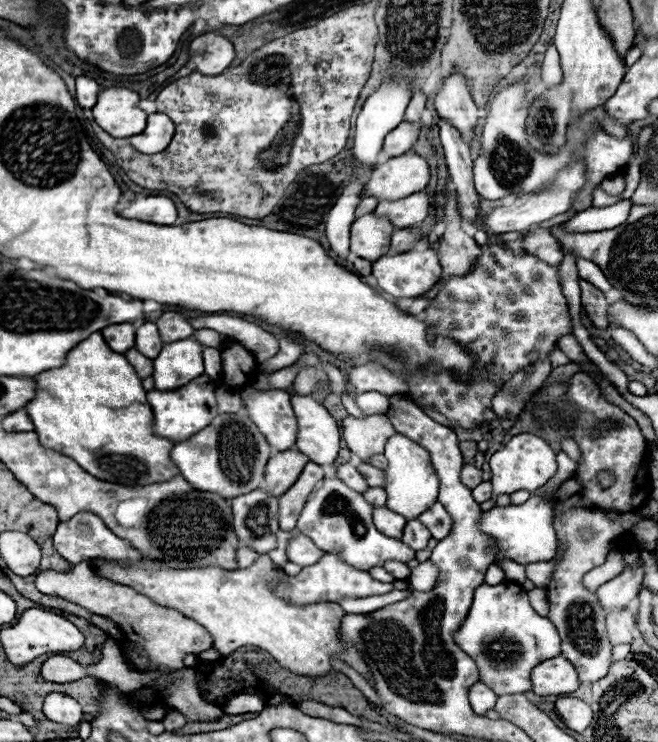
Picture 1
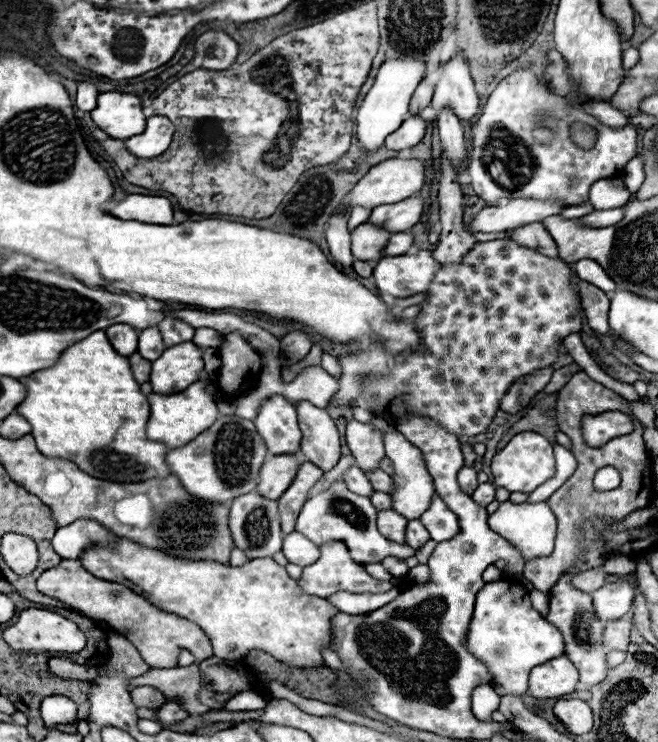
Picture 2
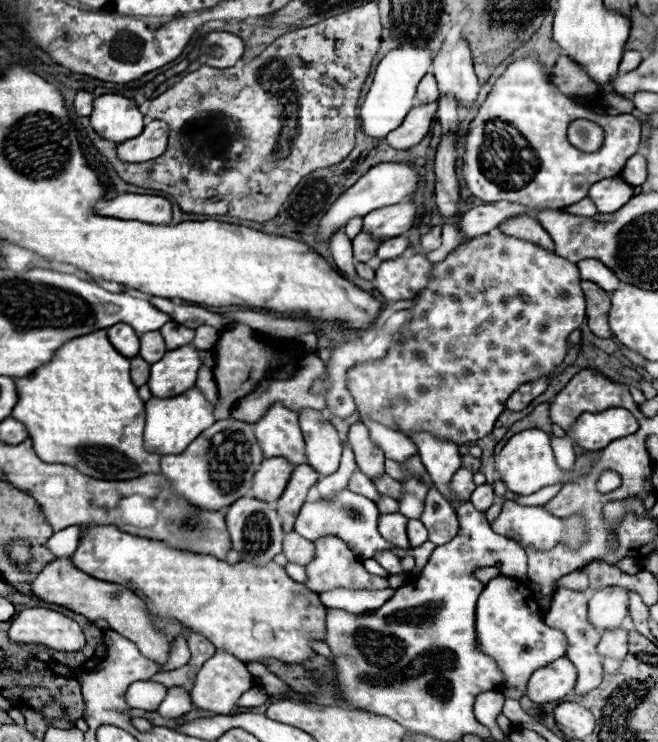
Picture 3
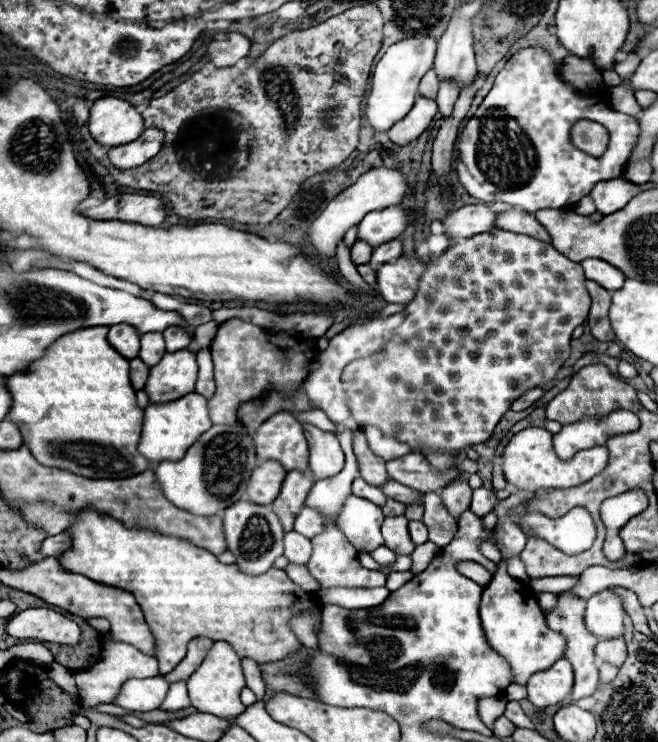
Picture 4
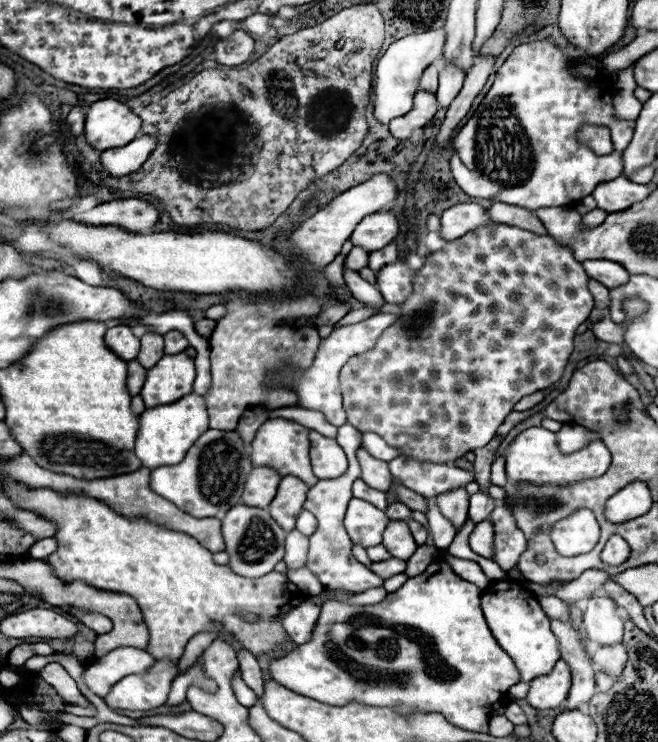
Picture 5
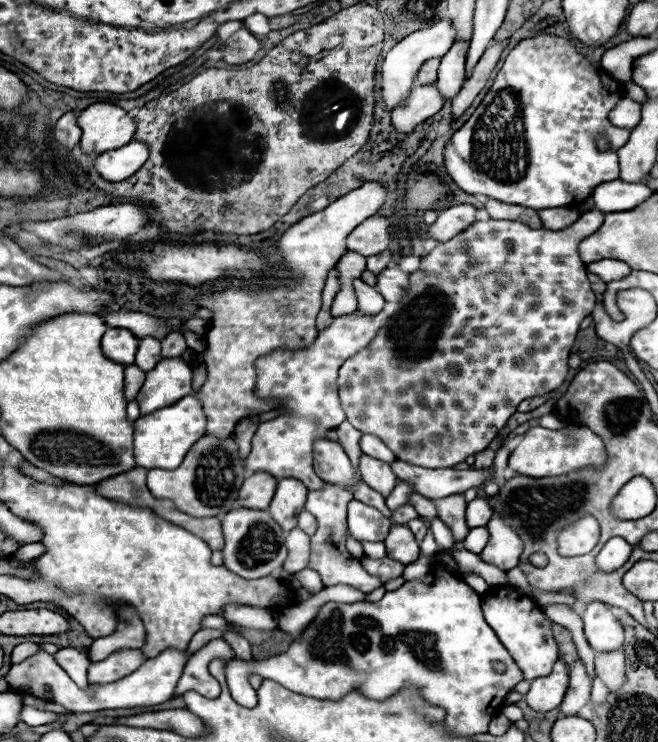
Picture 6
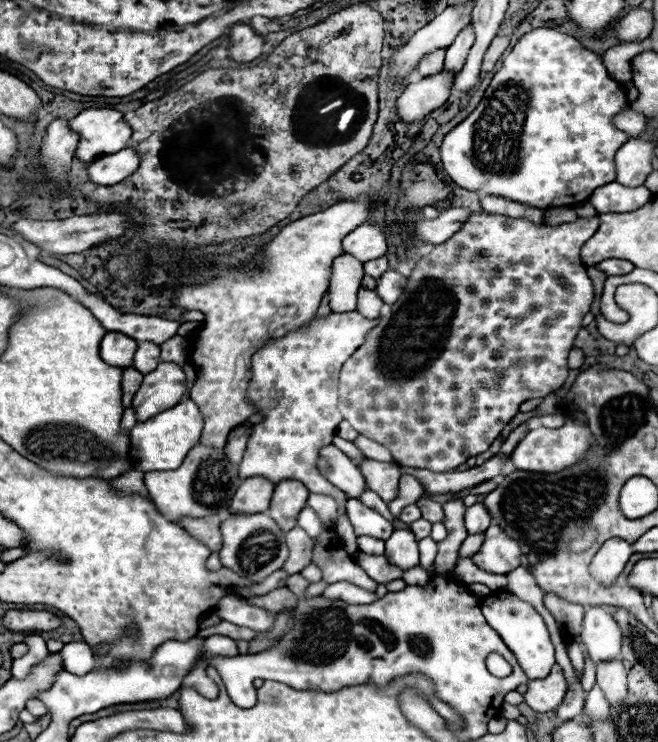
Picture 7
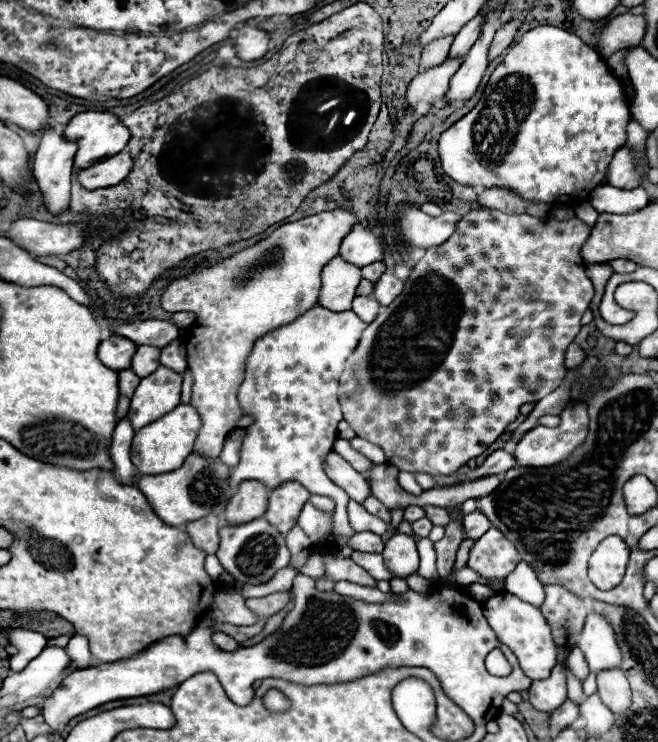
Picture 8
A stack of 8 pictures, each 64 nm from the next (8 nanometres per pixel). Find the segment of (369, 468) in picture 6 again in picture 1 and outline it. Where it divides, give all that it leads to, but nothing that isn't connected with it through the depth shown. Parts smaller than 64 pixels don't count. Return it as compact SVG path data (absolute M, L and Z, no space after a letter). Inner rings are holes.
M384 414L378 416L344 416L344 440L352 452L360 456L360 460L368 460L372 454L382 454L386 440L396 432Z

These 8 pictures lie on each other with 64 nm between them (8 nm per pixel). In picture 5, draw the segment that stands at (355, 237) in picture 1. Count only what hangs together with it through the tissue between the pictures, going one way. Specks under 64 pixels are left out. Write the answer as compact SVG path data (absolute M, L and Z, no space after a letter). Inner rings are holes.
M354 246L350 250L350 254L346 256L346 264L344 266L352 268L352 270L360 270L360 268L366 266L366 262L368 262L368 252L364 248L360 248L360 246Z

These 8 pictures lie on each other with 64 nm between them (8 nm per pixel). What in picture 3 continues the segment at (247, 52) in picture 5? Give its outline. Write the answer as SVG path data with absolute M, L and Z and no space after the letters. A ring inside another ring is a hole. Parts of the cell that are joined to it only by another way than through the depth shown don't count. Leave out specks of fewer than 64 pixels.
M210 32L200 44L200 54L206 66L212 68L232 68L244 52L244 42L228 32Z

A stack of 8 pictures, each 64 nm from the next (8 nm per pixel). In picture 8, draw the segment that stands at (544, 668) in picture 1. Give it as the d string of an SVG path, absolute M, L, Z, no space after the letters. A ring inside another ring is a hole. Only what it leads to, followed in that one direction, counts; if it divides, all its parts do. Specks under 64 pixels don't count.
M560 664L546 680L534 680L528 688L528 702L540 712L552 712L566 700L566 674Z

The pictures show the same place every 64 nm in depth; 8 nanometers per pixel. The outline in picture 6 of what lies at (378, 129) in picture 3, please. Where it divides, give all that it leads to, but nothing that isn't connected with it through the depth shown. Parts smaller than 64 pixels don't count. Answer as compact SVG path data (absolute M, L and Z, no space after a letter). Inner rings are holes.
M444 18L430 28L408 34L404 40L400 40L396 46L390 48L390 52L384 56L384 60L380 64L380 72L378 72L380 74L380 90L382 90L384 112L392 114L392 110L396 110L398 106L404 104L404 100L410 96L410 90L416 84L416 76L418 76L422 64L428 58L442 58L448 52L448 48L452 46L452 40L454 40L454 28Z

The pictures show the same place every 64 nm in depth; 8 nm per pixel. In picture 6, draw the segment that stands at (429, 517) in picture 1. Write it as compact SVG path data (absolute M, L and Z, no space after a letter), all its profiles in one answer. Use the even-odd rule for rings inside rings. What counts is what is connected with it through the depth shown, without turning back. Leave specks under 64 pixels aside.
M438 516L432 520L430 530L432 530L432 534L434 534L434 538L436 538L436 542L438 542L440 548L450 548L452 546L452 542L454 542L452 540L452 530Z

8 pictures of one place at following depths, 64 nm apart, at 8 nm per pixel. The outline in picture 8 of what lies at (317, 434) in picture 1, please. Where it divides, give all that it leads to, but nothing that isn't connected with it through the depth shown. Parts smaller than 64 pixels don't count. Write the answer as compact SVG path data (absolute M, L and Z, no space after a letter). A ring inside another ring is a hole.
M330 452L326 456L326 460L324 460L324 472L352 500L364 502L364 498L368 498L368 494L370 494L368 480L358 470L354 470L338 452Z

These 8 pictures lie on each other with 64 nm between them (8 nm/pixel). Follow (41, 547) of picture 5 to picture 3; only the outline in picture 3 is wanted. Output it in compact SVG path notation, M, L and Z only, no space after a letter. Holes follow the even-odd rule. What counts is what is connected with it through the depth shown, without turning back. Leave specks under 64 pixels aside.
M84 524L68 526L60 532L54 532L54 536L48 540L48 548L58 558L70 558L70 554L74 554L74 550L80 546L82 534L84 534Z

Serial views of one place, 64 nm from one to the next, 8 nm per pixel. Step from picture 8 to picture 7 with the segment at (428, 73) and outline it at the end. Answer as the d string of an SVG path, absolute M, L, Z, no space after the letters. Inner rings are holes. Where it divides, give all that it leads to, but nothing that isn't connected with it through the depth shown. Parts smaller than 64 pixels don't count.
M438 72L430 78L420 80L418 84L408 84L402 96L396 100L396 114L400 122L412 124L424 120L430 112L438 110L450 96L448 82L452 74Z

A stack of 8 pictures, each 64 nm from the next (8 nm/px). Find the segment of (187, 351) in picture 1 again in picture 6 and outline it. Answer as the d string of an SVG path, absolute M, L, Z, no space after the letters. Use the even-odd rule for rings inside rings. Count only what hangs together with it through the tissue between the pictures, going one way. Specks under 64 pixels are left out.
M162 358L154 370L146 372L146 382L138 392L142 414L150 414L192 394L192 366L182 358Z

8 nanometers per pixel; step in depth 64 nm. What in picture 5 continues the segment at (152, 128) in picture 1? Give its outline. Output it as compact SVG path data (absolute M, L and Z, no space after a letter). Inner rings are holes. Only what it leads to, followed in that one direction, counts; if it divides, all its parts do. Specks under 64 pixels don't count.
M142 134L126 146L104 150L102 164L112 176L136 172L156 150L156 140L158 138L154 134Z

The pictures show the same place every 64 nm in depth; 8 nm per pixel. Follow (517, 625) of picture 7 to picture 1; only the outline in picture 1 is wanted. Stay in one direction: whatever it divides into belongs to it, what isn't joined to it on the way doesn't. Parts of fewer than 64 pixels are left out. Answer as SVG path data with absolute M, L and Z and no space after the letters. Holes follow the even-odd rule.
M500 582L496 586L480 584L474 590L466 620L454 632L454 640L476 662L480 682L490 686L498 696L528 692L532 688L532 668L538 662L560 656L556 626L532 610L526 590L514 582Z

